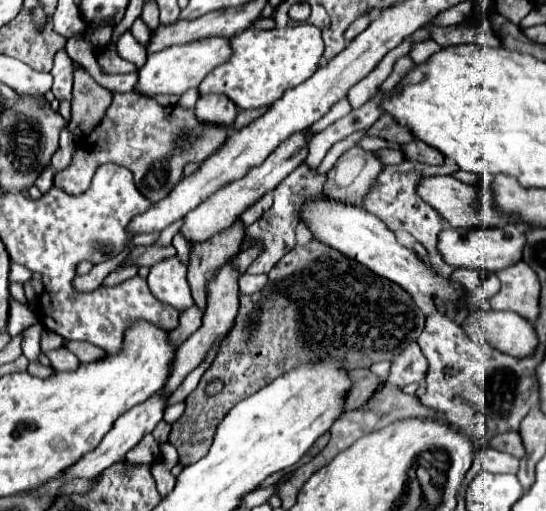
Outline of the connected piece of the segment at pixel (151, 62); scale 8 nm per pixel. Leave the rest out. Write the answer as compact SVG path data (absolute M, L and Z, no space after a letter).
M205 37L205 39L197 39L193 43L165 47L165 49L151 53L147 57L147 63L139 71L137 91L147 95L147 97L153 97L157 93L183 95L187 89L197 87L215 67L225 63L231 55L233 55L231 41L225 37Z

